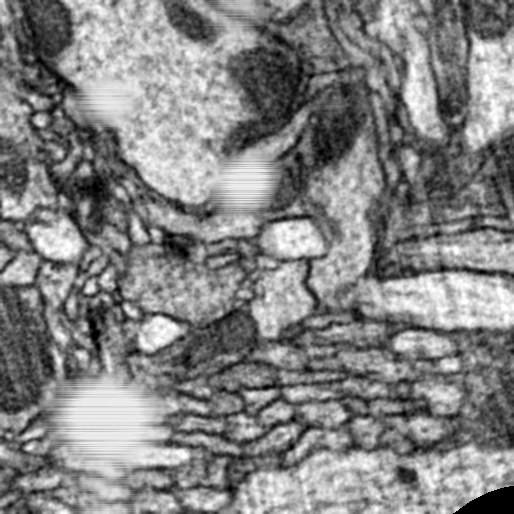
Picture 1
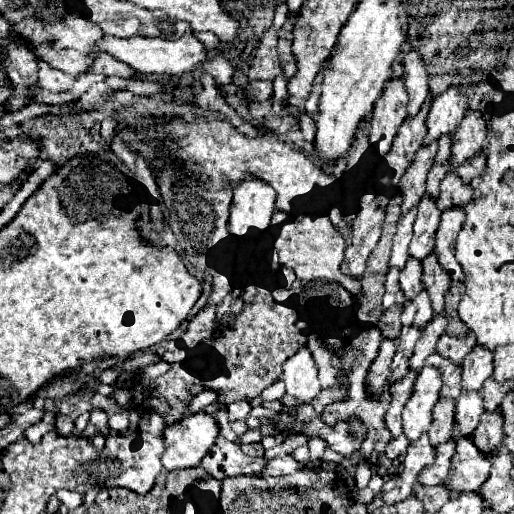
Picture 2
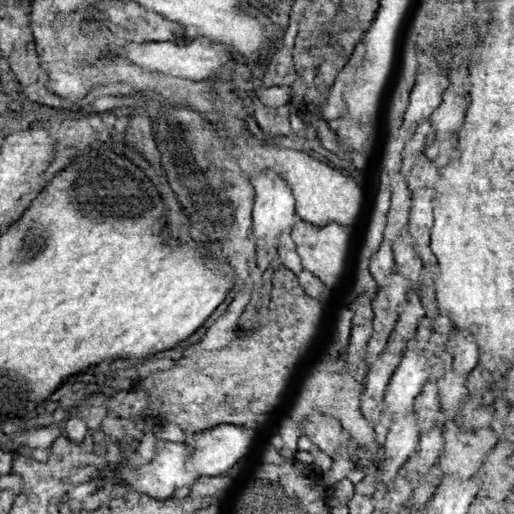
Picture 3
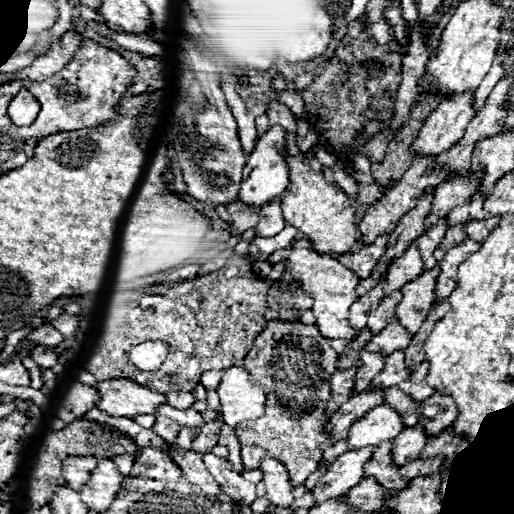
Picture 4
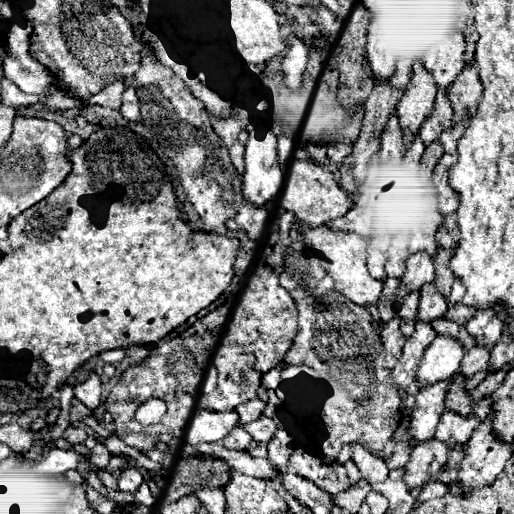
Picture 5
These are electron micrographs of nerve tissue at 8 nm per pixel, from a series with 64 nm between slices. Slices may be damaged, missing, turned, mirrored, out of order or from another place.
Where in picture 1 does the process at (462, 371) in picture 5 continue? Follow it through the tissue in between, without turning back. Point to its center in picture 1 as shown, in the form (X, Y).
(148, 503)

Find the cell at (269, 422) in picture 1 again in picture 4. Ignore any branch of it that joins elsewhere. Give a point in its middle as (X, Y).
(384, 315)

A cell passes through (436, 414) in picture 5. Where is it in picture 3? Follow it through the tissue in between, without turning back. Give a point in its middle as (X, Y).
(403, 441)

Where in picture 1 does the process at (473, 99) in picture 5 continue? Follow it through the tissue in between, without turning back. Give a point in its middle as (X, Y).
(416, 427)

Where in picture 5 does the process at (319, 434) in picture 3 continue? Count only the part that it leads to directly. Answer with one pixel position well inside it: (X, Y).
(373, 469)

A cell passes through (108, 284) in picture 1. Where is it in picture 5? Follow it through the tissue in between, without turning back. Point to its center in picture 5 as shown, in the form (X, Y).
(248, 412)

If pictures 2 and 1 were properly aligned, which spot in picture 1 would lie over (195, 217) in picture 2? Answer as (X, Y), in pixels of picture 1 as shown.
(278, 186)

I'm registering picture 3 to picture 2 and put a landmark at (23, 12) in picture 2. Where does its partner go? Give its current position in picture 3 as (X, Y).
(33, 16)

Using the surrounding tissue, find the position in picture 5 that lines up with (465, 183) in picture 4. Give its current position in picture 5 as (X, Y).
(422, 109)

